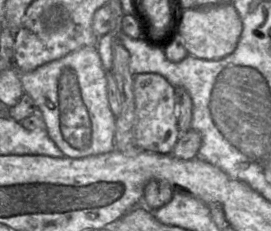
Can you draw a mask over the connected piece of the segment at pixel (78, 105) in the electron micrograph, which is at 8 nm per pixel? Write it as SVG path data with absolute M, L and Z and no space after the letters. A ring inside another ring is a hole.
M86 46L60 59L45 63L35 70L20 73L25 93L30 95L40 110L49 137L65 157L84 158L108 153L115 149L116 116L112 113L107 95L107 71L96 46Z

